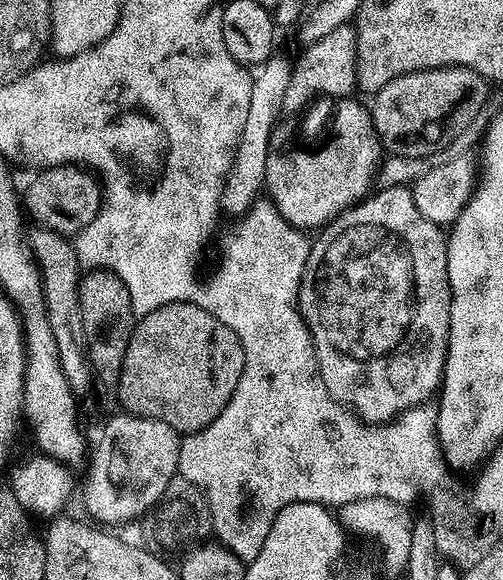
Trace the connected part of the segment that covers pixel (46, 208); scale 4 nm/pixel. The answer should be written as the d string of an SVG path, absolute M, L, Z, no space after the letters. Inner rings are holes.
M50 165L41 168L41 173L28 185L28 191L22 195L23 202L26 204L27 214L37 220L39 226L53 229L56 233L65 235L75 235L81 229L85 229L93 219L100 213L102 204L102 185L99 180L91 177L93 174L87 168L74 165Z

